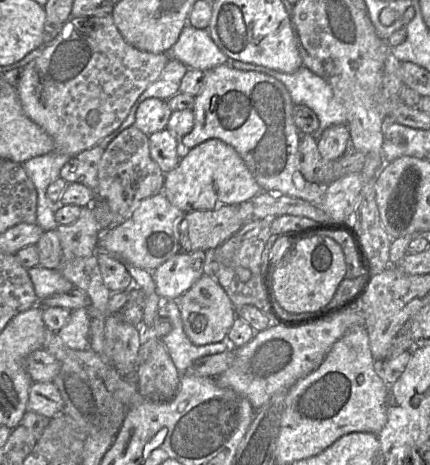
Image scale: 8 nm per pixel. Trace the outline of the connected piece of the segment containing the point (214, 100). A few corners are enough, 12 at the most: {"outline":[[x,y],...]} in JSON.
{"outline":[[229,64],[195,97],[193,148],[231,145],[263,192],[319,205],[285,85]]}

